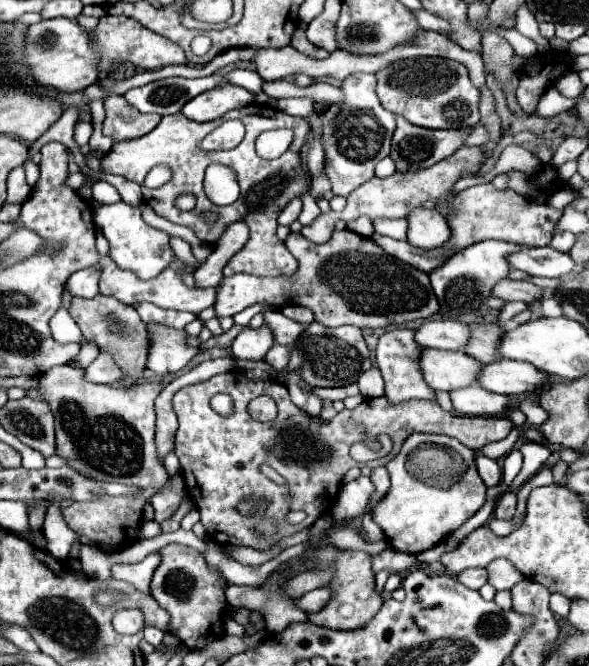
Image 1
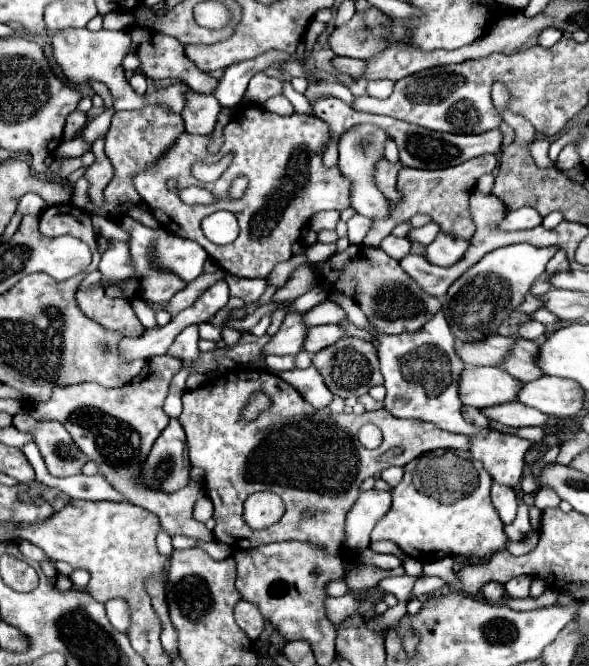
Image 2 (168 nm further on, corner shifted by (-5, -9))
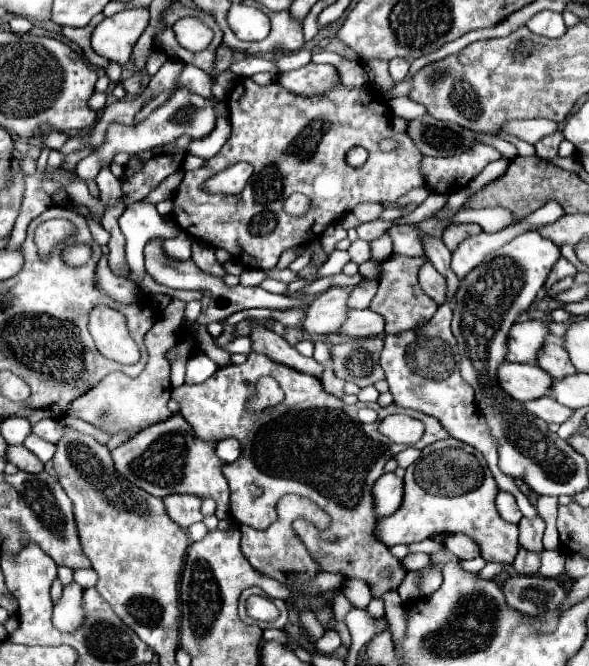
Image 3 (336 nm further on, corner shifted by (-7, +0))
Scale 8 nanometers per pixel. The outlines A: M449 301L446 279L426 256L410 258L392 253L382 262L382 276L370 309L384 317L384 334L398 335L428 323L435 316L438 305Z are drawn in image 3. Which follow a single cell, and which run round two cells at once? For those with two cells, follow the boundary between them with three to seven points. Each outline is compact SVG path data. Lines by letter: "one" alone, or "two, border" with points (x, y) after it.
A: two, border (428, 262), (418, 270), (418, 283), (438, 304)

